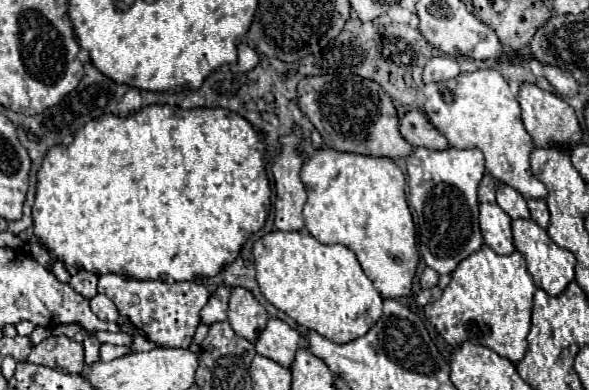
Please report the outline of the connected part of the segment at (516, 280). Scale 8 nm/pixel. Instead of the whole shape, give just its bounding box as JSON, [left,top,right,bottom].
[425,245,537,363]

